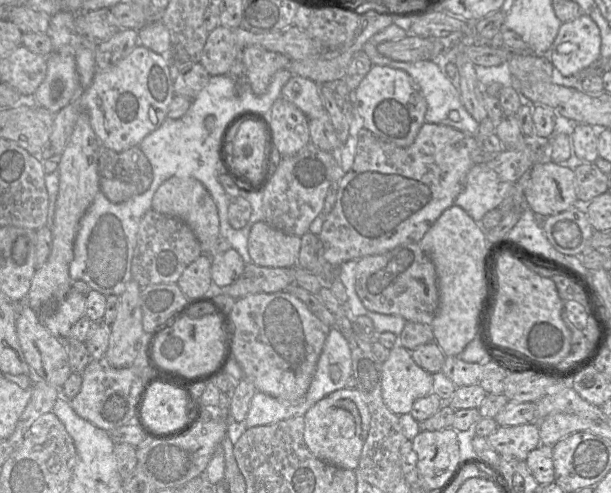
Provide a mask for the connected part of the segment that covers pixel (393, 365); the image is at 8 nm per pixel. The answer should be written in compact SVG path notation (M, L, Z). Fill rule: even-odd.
M402 346L391 349L390 355L383 363L382 398L387 408L401 416L410 413L414 403L432 393L433 374L419 367L411 356L411 351Z

